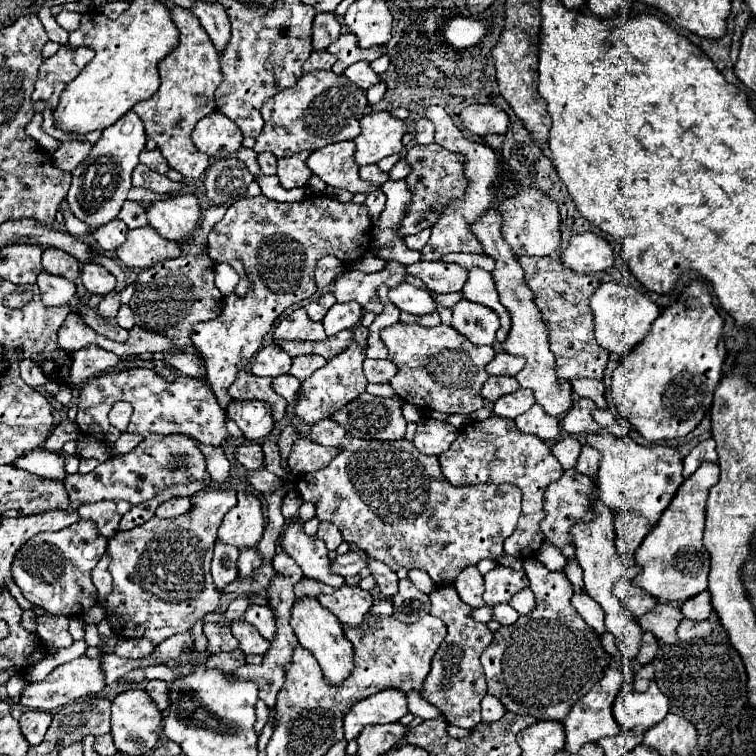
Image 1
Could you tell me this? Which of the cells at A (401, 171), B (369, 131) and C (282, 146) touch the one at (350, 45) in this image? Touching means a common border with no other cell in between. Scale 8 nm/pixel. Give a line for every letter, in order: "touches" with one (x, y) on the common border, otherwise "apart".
A: apart
B: apart
C: touches (336, 72)

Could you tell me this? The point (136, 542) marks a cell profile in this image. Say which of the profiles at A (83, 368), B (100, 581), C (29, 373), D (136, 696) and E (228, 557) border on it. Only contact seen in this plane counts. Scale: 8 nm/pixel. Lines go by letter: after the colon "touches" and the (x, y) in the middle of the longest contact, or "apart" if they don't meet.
A: apart
B: touches (110, 575)
C: apart
D: apart
E: touches (210, 570)

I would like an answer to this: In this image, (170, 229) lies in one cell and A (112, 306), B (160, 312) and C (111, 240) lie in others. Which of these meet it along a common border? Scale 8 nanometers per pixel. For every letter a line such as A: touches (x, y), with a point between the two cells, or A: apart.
A: apart
B: touches (195, 227)
C: apart

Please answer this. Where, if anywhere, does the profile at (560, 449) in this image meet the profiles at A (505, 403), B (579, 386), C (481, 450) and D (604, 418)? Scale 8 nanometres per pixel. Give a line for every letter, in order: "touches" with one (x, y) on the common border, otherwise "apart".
A: apart
B: apart
C: touches (557, 459)
D: apart

